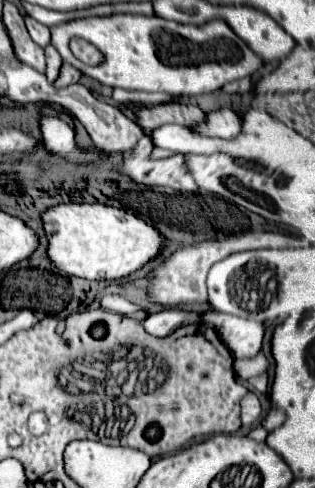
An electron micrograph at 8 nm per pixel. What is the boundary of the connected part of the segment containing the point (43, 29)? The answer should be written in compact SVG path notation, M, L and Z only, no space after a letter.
M25 16L25 26L27 26L27 30L29 30L29 34L31 34L31 40L33 40L35 44L39 44L39 46L47 46L47 44L49 44L49 28L47 28L47 26L39 24L39 22L33 20L31 16Z

